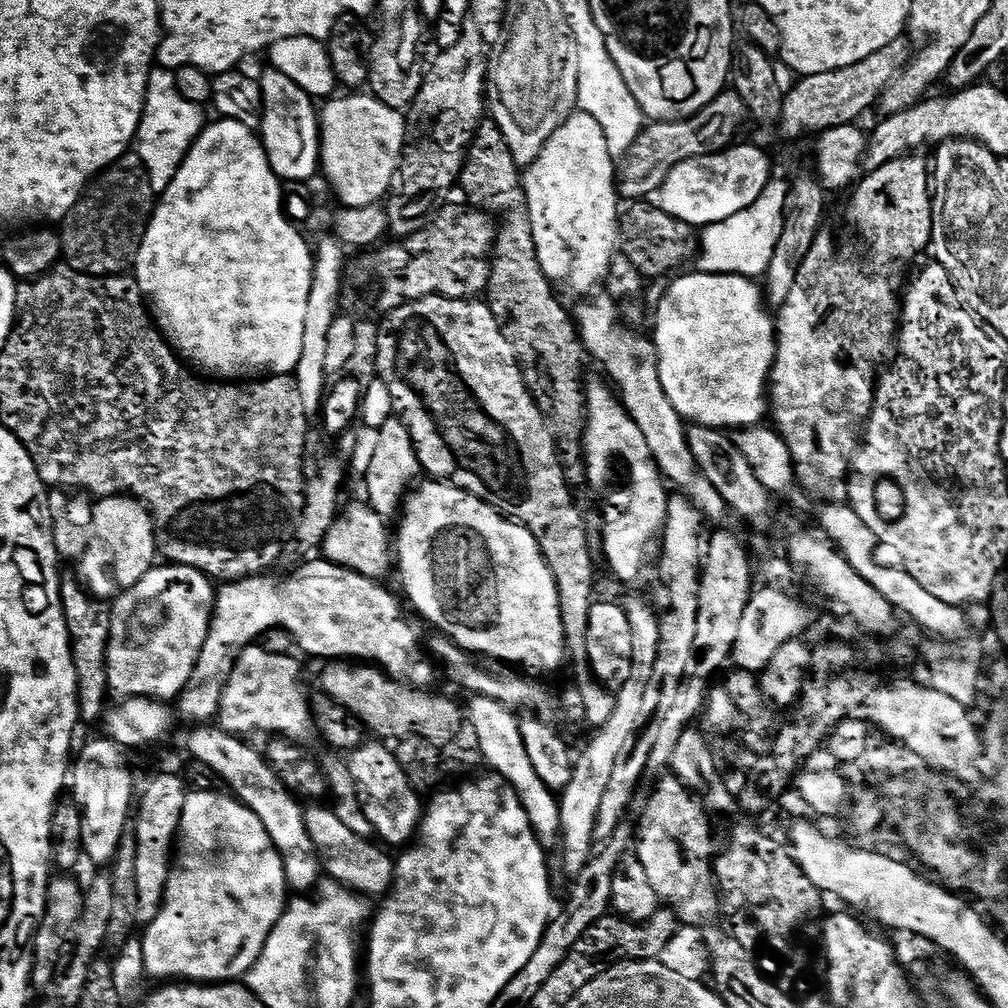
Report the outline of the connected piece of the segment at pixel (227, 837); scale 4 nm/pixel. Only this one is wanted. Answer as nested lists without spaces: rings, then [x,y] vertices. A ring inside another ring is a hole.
[[[220,790],[199,792],[189,791],[186,798],[186,806],[182,806],[182,818],[180,819],[180,831],[178,833],[178,847],[174,852],[175,867],[168,873],[168,889],[164,891],[164,900],[160,904],[158,914],[143,929],[142,954],[144,955],[144,971],[149,977],[160,980],[156,982],[191,982],[194,984],[219,984],[221,982],[236,982],[247,977],[249,970],[258,962],[260,956],[266,952],[266,938],[274,930],[274,926],[280,921],[280,915],[290,899],[288,880],[284,876],[284,868],[281,866],[280,856],[272,845],[270,834],[266,834],[266,828],[254,810],[250,810],[231,794],[223,796]]]

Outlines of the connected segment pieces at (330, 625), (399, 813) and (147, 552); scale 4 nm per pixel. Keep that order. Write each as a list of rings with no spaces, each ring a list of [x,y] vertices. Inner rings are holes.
[[[312,558],[301,564],[304,565],[297,572],[281,580],[273,574],[261,574],[219,585],[197,664],[178,697],[179,719],[181,716],[189,720],[192,726],[215,721],[237,658],[271,628],[289,632],[293,642],[306,655],[321,656],[321,661],[371,662],[400,684],[421,690],[433,687],[437,669],[426,652],[424,657],[420,640],[408,625],[394,593],[387,592],[383,583],[371,580],[369,576],[351,572],[349,568],[323,558]]]
[[[364,742],[347,757],[350,778],[354,780],[356,800],[360,803],[362,814],[366,816],[366,822],[370,822],[373,833],[377,837],[380,835],[385,840],[385,845],[404,846],[417,835],[422,815],[422,800],[410,786],[402,766],[398,766],[395,751],[387,743],[376,743],[380,744]]]
[[[127,495],[105,496],[93,502],[91,499],[72,500],[61,508],[53,507],[50,512],[52,521],[52,537],[56,543],[56,551],[61,557],[76,563],[75,575],[81,585],[93,597],[115,597],[123,589],[128,589],[144,574],[150,571],[158,560],[156,546],[156,525],[154,517],[139,500]]]

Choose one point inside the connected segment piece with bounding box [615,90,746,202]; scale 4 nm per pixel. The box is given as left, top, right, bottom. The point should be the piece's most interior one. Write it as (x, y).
(641, 169)

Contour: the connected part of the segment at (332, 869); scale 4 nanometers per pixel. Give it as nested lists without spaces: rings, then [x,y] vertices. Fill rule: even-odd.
[[[308,806],[303,809],[304,826],[308,831],[308,837],[322,861],[322,868],[331,879],[344,884],[353,892],[359,892],[365,898],[372,896],[383,897],[392,887],[394,875],[394,860],[383,852],[383,847],[375,848],[371,839],[358,836],[346,830],[342,822],[338,822],[335,811],[331,807],[316,808],[320,806]]]

